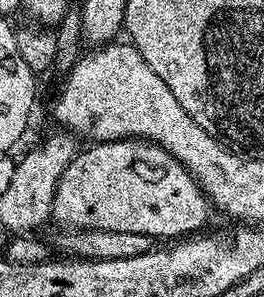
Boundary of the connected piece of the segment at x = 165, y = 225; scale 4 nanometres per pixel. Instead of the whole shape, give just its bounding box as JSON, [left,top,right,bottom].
[50,141,209,241]

